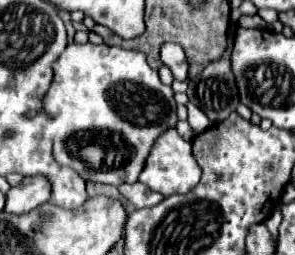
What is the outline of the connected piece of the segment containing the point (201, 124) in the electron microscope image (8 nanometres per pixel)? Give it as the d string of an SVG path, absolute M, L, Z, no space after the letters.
M190 102L186 104L186 108L188 108L188 124L192 126L192 130L196 134L200 134L200 132L204 132L204 130L208 130L212 126L212 122L204 116L204 112L200 112L200 108L192 106Z

